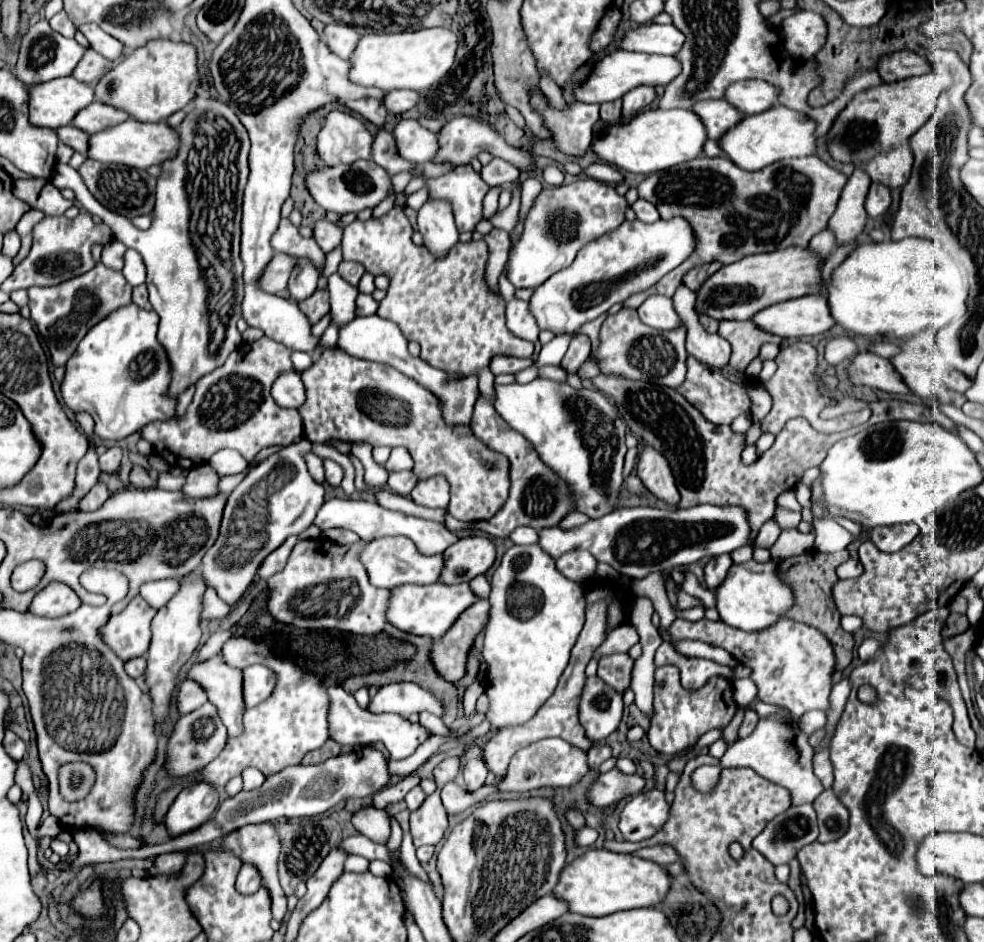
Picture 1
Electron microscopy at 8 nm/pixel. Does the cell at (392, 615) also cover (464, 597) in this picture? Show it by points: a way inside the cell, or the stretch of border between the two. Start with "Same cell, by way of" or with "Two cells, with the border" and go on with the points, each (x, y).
Same cell, by way of (428, 608)

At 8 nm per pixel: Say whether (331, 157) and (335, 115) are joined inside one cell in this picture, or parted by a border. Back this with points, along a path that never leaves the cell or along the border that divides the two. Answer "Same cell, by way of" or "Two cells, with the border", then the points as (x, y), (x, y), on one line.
Same cell, by way of (328, 146)

